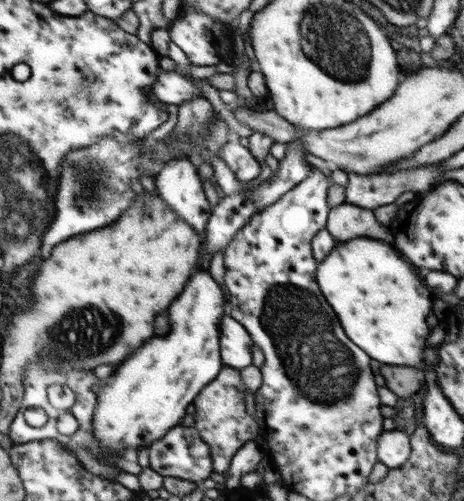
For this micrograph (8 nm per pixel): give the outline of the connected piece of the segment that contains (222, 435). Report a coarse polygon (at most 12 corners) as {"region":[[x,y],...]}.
{"region":[[223,366],[195,397],[215,473],[259,433],[241,373]]}

